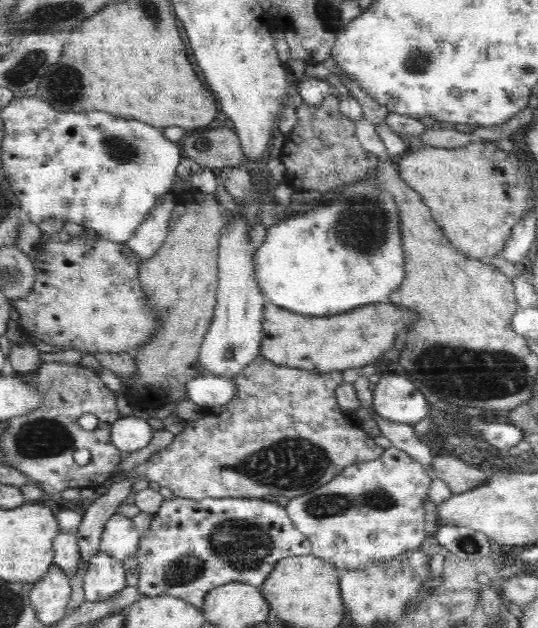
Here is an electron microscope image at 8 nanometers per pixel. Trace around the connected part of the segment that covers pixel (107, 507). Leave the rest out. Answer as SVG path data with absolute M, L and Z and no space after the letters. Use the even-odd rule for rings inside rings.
M129 478L120 482L113 482L107 493L101 494L85 510L82 522L78 525L79 552L81 552L81 563L89 561L98 551L100 535L105 527L106 521L116 514L119 505L131 493L131 487L137 482L137 478Z

